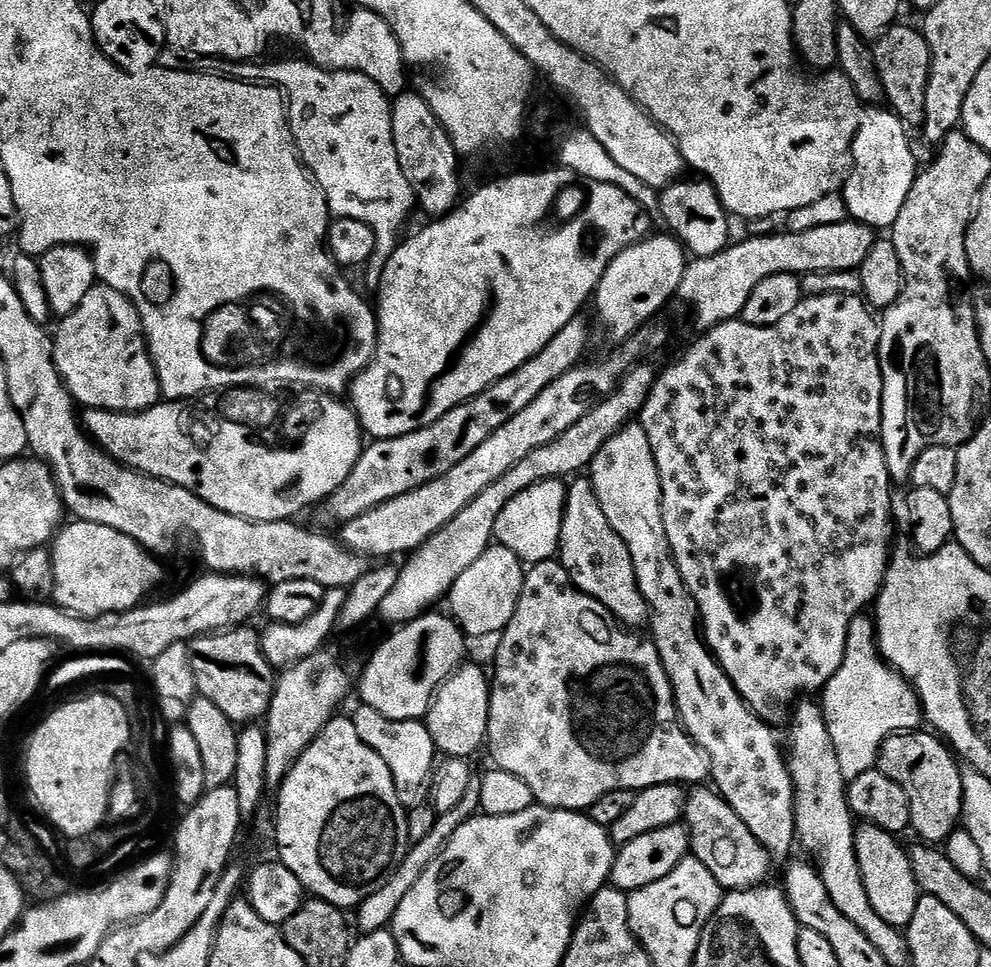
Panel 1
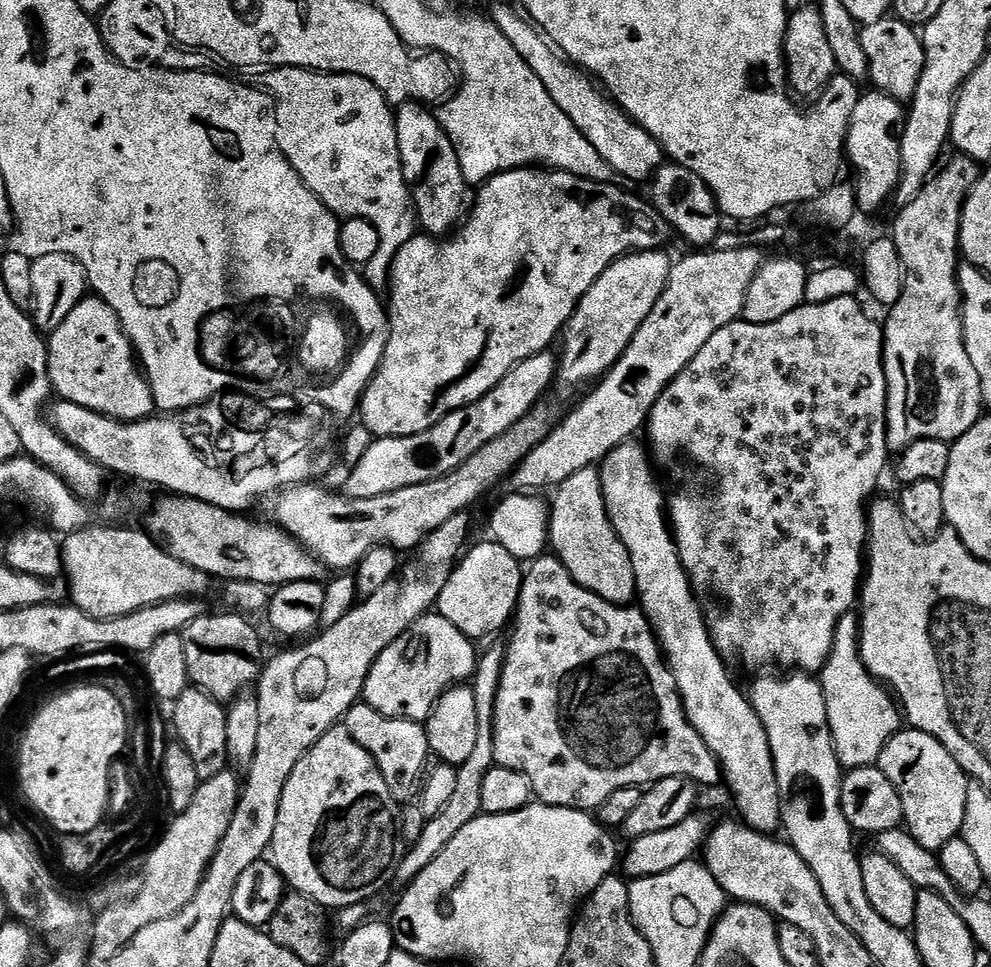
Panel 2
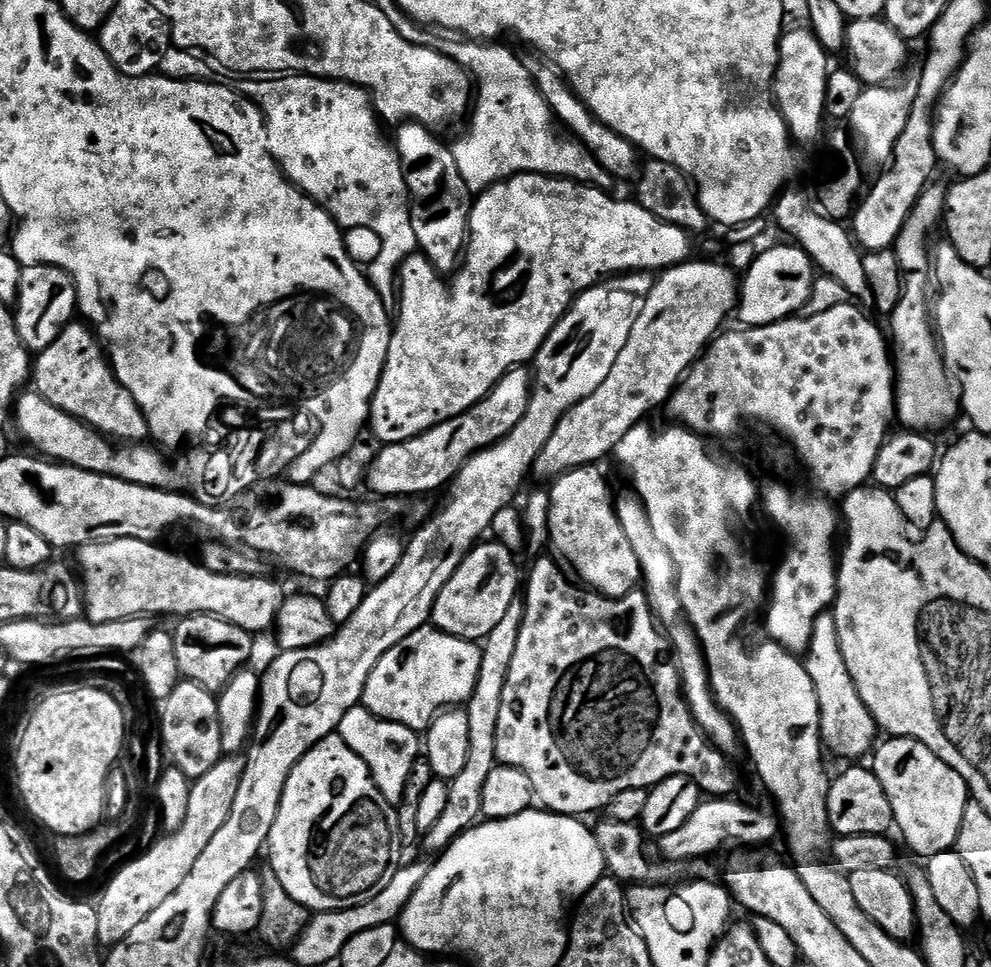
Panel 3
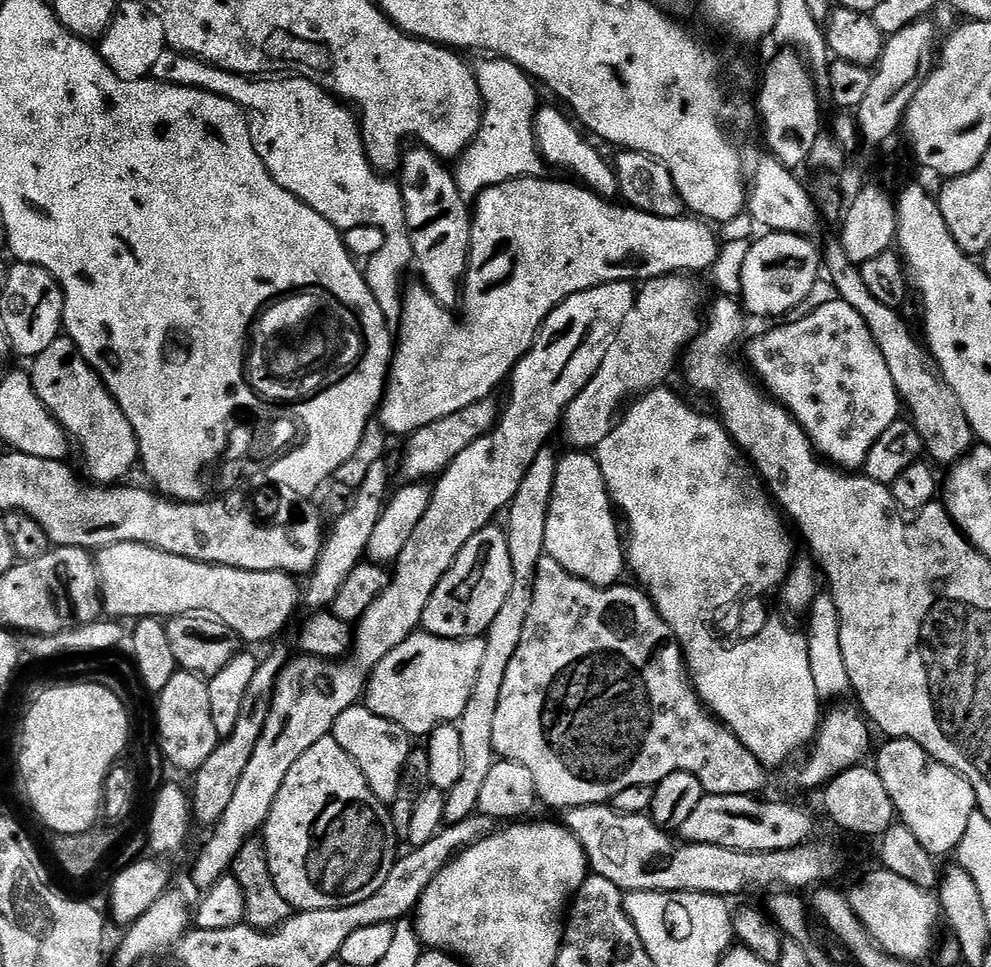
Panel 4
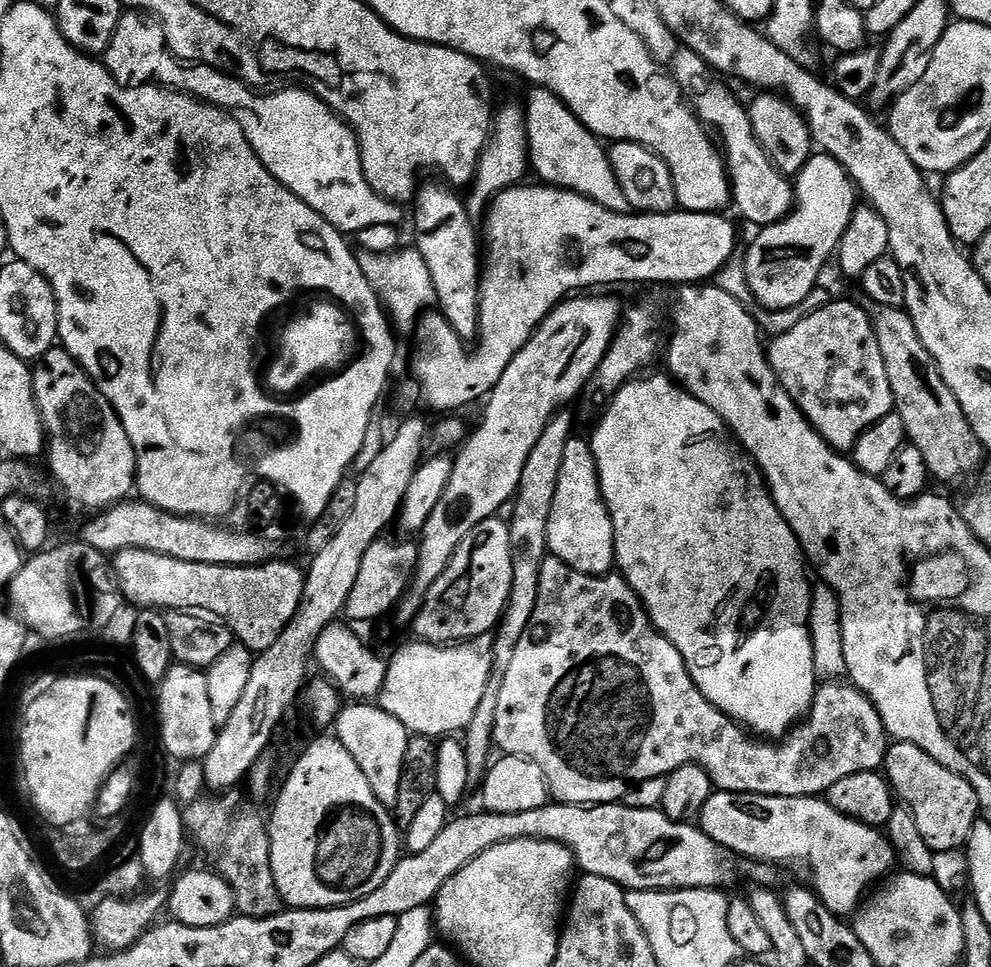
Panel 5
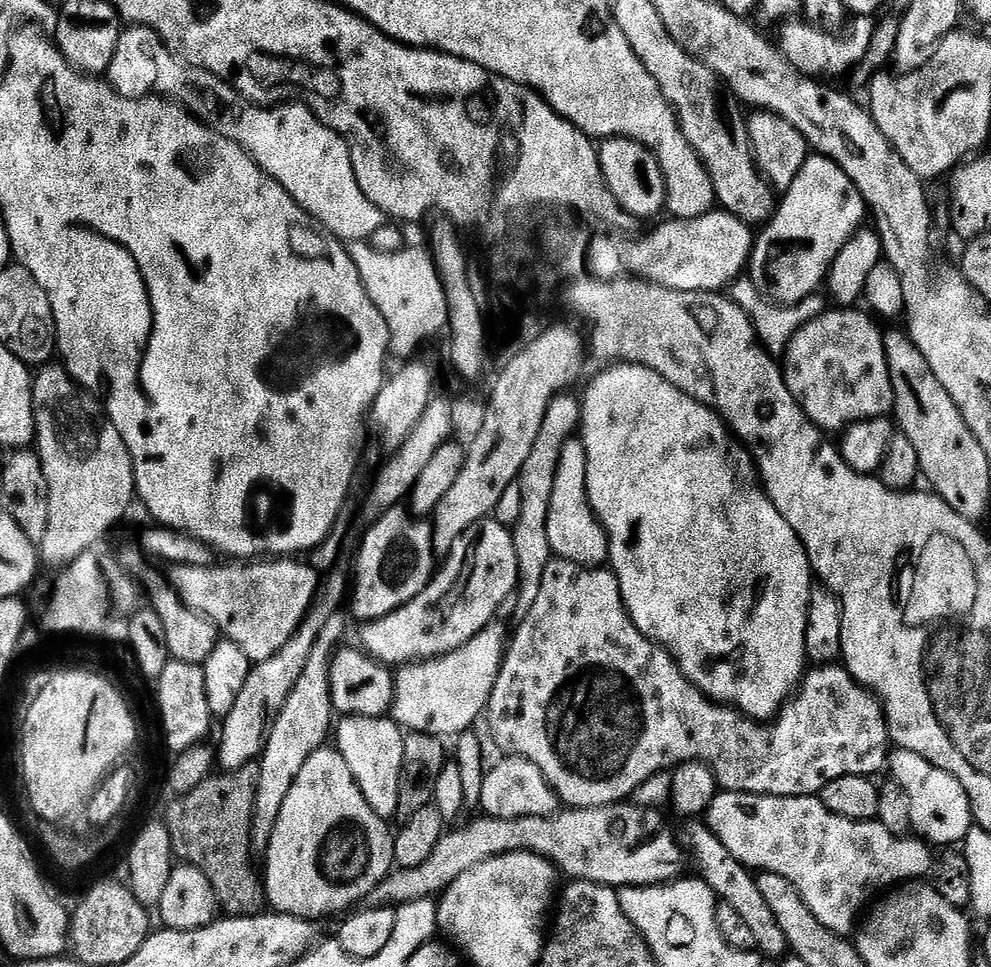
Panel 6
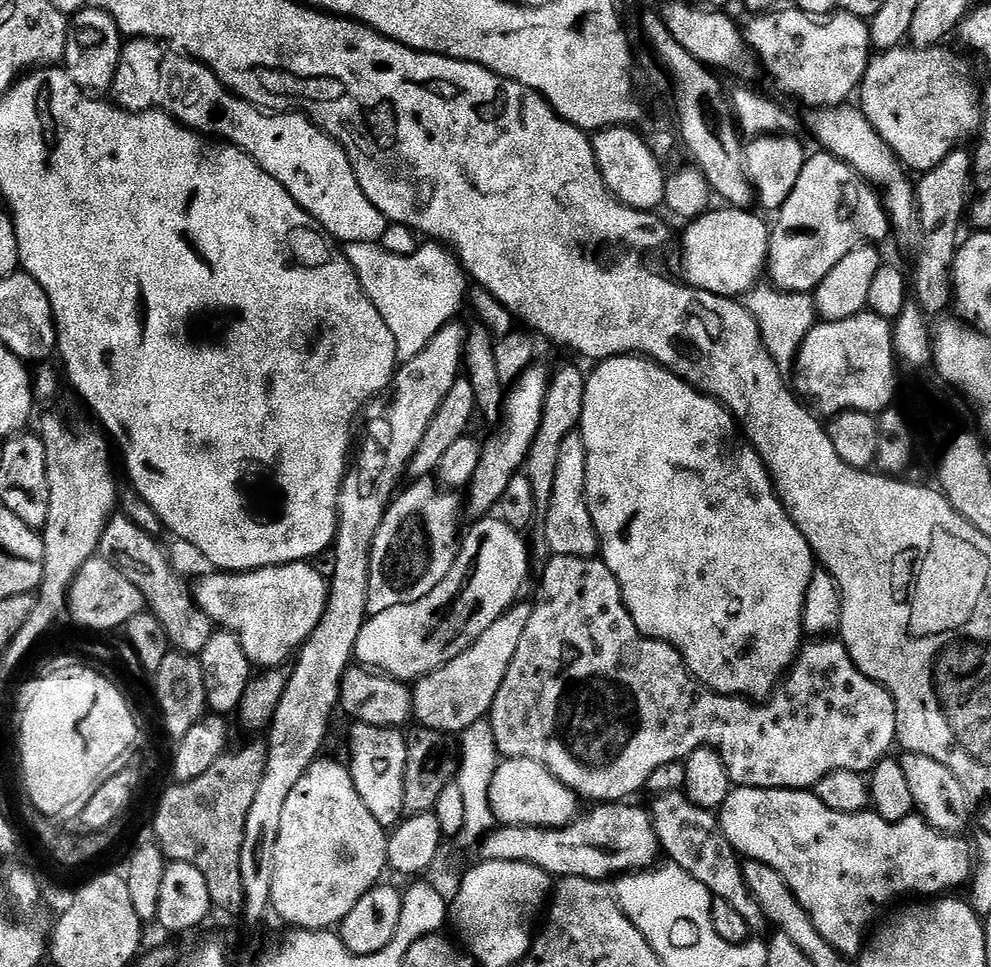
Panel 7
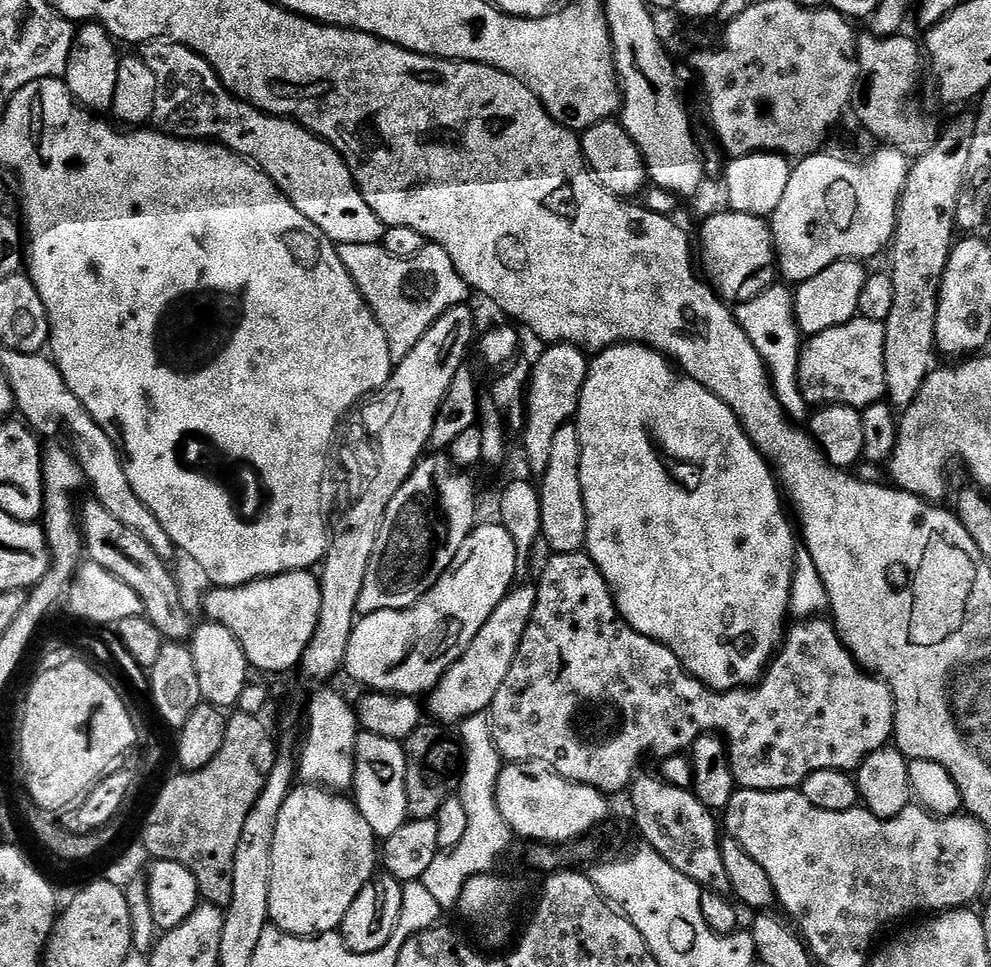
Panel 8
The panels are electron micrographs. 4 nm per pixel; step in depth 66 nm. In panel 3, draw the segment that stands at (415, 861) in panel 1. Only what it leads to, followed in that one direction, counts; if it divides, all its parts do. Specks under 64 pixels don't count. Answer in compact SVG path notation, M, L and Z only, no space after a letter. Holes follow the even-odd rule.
M523 599L510 602L510 610L502 617L502 622L490 630L490 634L482 641L480 653L482 666L478 666L478 682L474 686L474 694L468 699L466 711L470 718L470 754L466 754L466 766L458 778L448 784L446 810L438 817L438 822L431 830L423 833L422 847L439 854L454 843L481 819L482 789L486 786L486 778L490 778L490 770L498 763L496 758L496 739L498 738L498 713L502 711L502 690L506 690L506 674L510 674L510 661L514 659L514 650L518 647L518 634L522 630L524 617Z

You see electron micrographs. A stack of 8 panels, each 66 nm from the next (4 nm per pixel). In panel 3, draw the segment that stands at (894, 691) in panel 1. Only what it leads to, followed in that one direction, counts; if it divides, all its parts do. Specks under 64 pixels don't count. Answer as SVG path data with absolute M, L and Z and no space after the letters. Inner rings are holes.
M824 613L816 620L811 646L806 654L804 665L818 694L820 736L825 749L831 755L833 753L848 760L846 762L854 762L867 757L877 741L878 724L865 702L861 700L856 683L846 668L840 646L839 623L835 613ZM852 736L864 736L864 740L852 740ZM856 744L860 744L860 748L856 748Z

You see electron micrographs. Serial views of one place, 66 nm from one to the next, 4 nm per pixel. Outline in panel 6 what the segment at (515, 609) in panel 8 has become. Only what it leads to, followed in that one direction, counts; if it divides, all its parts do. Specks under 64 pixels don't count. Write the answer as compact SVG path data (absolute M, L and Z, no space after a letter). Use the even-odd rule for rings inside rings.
M493 622L450 654L403 665L394 676L396 693L392 699L391 719L409 733L424 732L437 738L456 738L461 732L469 731L472 723L485 715L494 682L504 665L509 640L509 629L504 629L500 622Z

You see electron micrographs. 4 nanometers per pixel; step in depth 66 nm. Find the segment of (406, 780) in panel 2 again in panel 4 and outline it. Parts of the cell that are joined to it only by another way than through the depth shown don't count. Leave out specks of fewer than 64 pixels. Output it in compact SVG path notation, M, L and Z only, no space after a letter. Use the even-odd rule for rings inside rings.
M357 706L346 710L337 718L331 735L335 736L338 746L342 746L342 750L346 750L350 758L354 758L370 790L374 790L376 797L384 804L391 806L401 787L401 776L404 773L407 756L414 749L408 733L403 732L394 722L374 714L368 707Z

